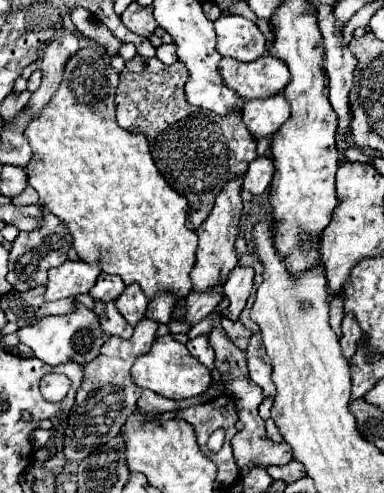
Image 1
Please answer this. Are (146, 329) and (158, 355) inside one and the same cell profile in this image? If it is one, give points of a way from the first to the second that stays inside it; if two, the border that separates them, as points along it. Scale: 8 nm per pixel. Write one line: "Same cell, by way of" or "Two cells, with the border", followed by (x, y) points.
Two cells, with the border (143, 389), (133, 382), (131, 370), (137, 356), (148, 352), (151, 349), (151, 344), (154, 342), (154, 337), (156, 337)

